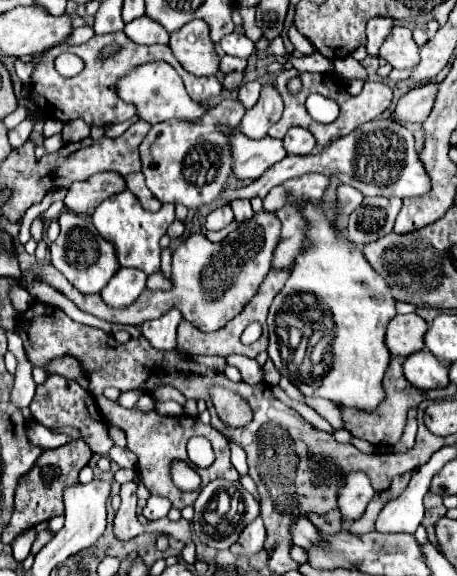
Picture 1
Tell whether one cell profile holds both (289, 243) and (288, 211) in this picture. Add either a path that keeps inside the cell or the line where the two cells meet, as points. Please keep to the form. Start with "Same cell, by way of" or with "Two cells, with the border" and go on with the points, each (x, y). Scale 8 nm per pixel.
Same cell, by way of (294, 239)

